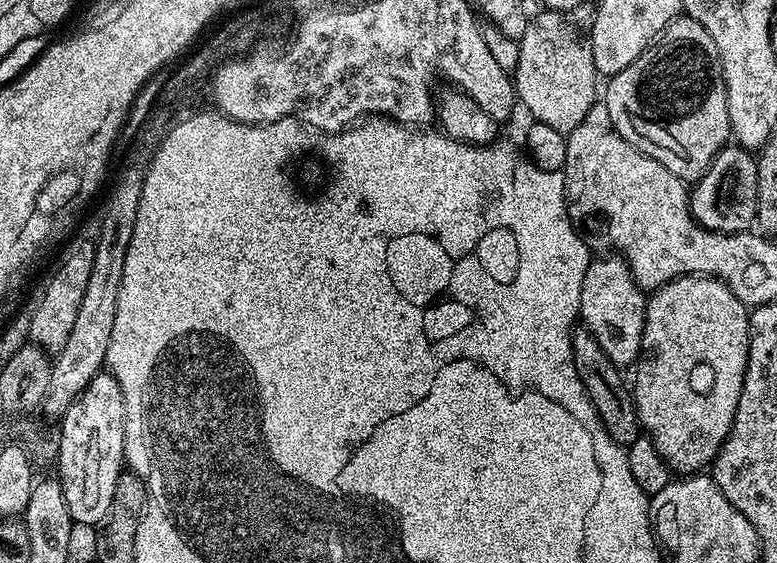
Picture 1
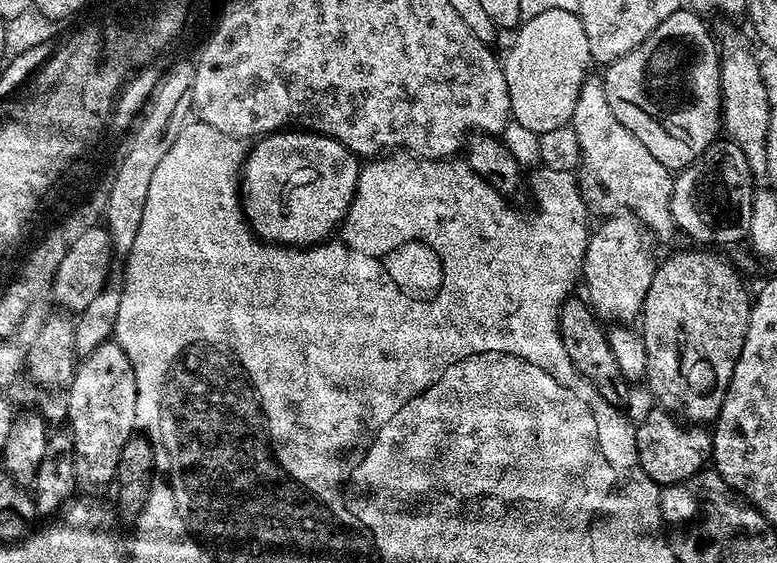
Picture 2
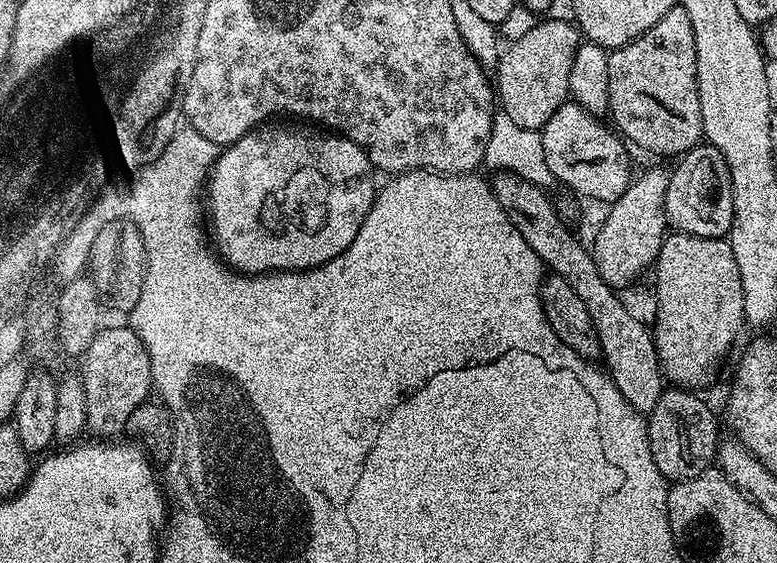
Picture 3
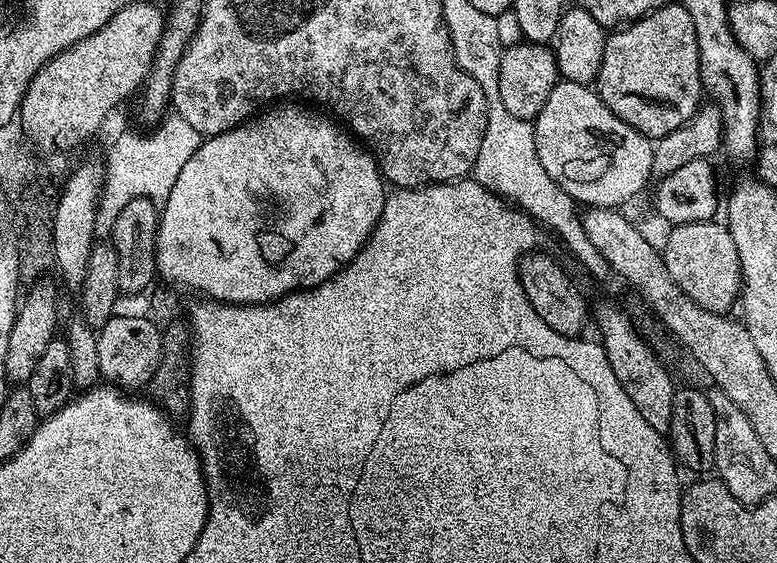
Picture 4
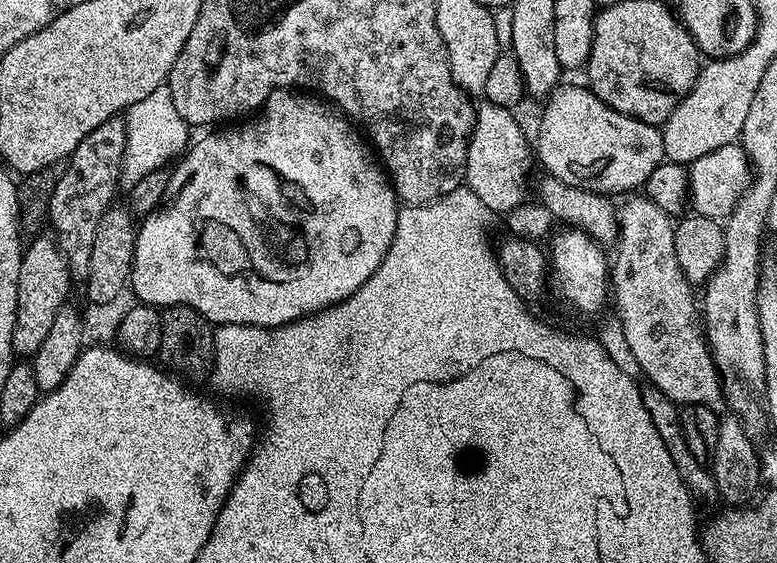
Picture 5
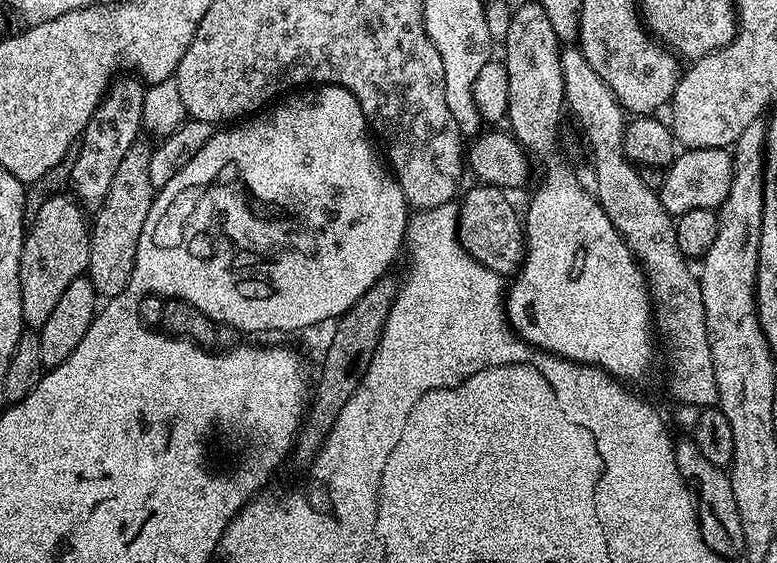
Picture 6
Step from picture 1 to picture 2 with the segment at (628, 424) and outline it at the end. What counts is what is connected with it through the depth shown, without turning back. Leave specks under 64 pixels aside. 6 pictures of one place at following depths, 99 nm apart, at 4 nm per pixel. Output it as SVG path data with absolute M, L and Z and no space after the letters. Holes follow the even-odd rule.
M569 298L560 307L558 314L558 330L562 338L562 346L566 346L566 354L570 354L570 362L592 383L594 390L606 398L606 402L617 406L623 405L623 400L628 396L630 382L622 374L617 359L610 348L608 333L599 316L592 310L587 299Z

